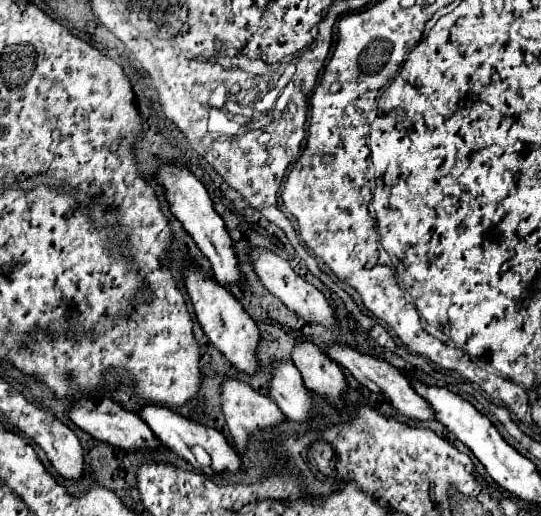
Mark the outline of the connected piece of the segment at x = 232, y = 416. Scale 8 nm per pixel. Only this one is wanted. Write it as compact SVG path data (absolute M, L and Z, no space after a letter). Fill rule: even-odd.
M240 380L222 384L222 412L240 452L246 450L250 434L274 428L286 420L272 398L258 394Z

